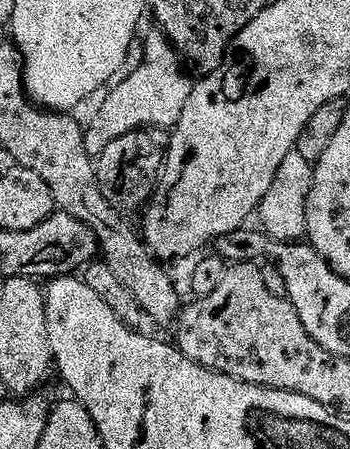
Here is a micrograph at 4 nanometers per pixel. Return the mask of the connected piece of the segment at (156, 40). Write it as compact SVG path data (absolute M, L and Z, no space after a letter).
M157 28L151 30L144 40L140 64L134 66L123 81L111 87L106 102L96 112L94 120L85 127L86 152L93 158L101 155L112 144L112 140L119 139L130 131L148 126L170 130L179 122L194 82L192 78L182 78L183 63L165 34Z

